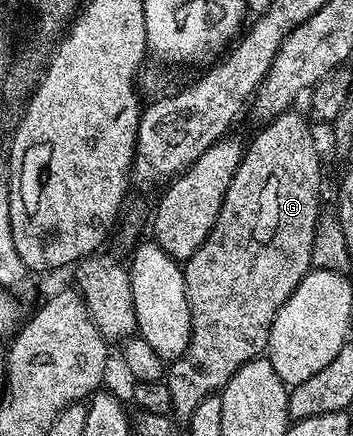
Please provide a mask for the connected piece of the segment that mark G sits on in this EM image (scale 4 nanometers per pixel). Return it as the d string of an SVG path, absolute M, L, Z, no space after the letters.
M296 111L281 112L273 120L263 123L259 127L262 129L255 134L254 141L248 144L242 153L242 161L240 161L239 168L231 180L231 185L228 186L227 193L224 194L219 216L216 218L215 225L212 226L211 233L208 234L204 246L200 246L200 250L196 250L196 254L192 254L192 258L185 261L186 293L192 314L192 338L188 342L188 350L182 358L169 365L168 375L164 380L166 385L170 387L172 402L174 403L172 412L175 417L189 418L192 410L196 410L196 406L200 406L200 402L204 402L204 398L221 393L222 387L232 378L232 374L236 374L236 370L240 370L240 366L244 366L249 360L259 359L265 353L269 342L269 331L272 330L273 319L276 318L277 311L284 306L289 296L300 286L301 280L312 268L314 235L317 230L319 211L324 204L322 201L322 156L318 153L314 132L310 129L311 121L309 119L306 121Z

